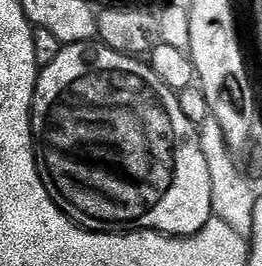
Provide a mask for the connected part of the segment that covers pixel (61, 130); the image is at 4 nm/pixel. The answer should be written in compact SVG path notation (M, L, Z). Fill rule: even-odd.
M93 41L62 47L55 63L44 66L37 75L33 135L37 170L51 199L83 229L117 231L128 227L189 237L213 217L211 171L203 159L198 126L183 115L175 90L144 60Z

